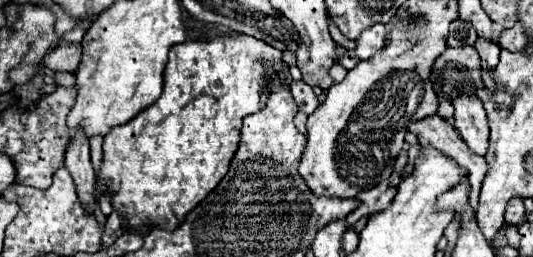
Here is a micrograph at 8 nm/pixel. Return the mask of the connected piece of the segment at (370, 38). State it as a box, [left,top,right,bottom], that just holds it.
[354,22,386,60]

